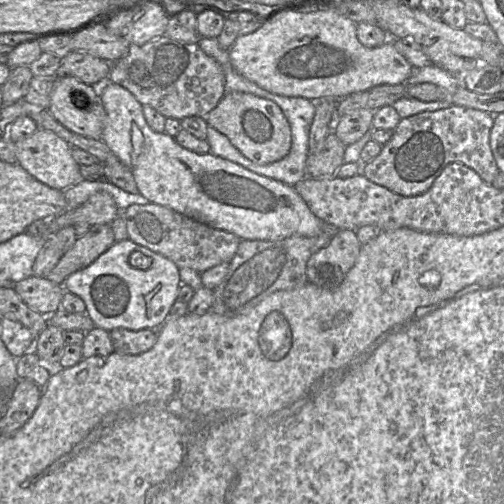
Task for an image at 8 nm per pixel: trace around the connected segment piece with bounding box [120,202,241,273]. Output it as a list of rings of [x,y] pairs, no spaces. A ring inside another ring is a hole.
[[[132,204],[121,216],[126,221],[129,239],[163,255],[174,262],[179,269],[190,268],[199,273],[229,263],[235,255],[241,239],[228,231],[213,228],[194,218],[159,204]]]

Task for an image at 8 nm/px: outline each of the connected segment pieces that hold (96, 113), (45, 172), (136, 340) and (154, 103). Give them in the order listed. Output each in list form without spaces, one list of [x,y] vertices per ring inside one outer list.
[[[70,75],[64,77],[55,76],[50,94],[50,105],[47,110],[56,121],[70,131],[94,140],[101,140],[106,112],[99,91],[95,86],[85,84]]]
[[[38,129],[31,136],[15,142],[14,145],[17,164],[46,186],[65,191],[84,180],[80,174],[80,165],[72,157],[72,146],[54,132]]]
[[[117,328],[110,331],[114,351],[121,354],[138,355],[151,349],[156,343],[158,329],[133,331]]]
[[[163,35],[157,39],[147,42],[142,46],[131,46],[128,52],[124,56],[122,56],[119,60],[111,64],[112,66],[108,77],[110,82],[126,88],[135,96],[135,98],[142,105],[151,106],[166,118],[174,118],[179,121],[182,120],[183,118],[191,116],[198,116],[205,118],[207,114],[217,106],[219,101],[225,95],[225,76],[221,66],[215,59],[206,55],[198,44],[181,43],[179,41],[175,41]]]

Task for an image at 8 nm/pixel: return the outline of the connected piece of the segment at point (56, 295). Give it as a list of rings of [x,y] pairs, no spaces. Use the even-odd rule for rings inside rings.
[[[30,276],[15,284],[15,292],[30,308],[44,316],[50,316],[61,308],[65,290],[46,277]]]

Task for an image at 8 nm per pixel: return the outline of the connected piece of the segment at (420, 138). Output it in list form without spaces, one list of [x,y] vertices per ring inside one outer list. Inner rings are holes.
[[[452,105],[402,118],[380,154],[362,165],[362,174],[394,193],[417,196],[430,189],[448,164],[458,162],[474,170],[484,182],[492,185],[499,173],[490,147],[494,117],[487,111]]]

